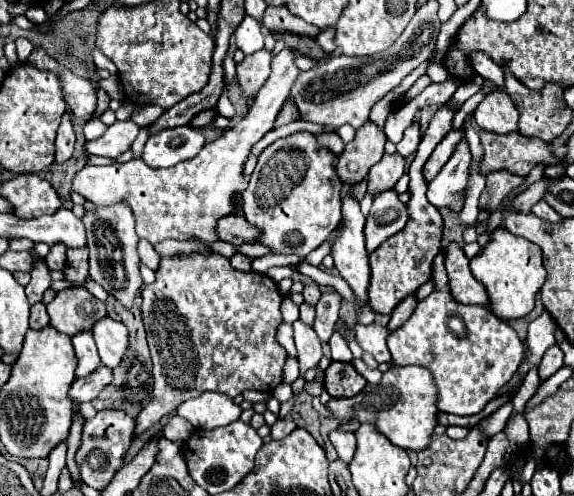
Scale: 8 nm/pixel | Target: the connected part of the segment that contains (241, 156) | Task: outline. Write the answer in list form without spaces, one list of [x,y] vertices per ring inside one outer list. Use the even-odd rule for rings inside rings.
[[[283,49],[279,55],[275,55],[271,75],[253,99],[249,113],[235,127],[223,131],[221,137],[207,143],[197,157],[167,169],[149,169],[141,159],[131,159],[123,165],[113,163],[107,167],[87,165],[77,173],[73,191],[85,195],[95,205],[127,203],[137,221],[137,235],[149,243],[159,243],[163,239],[199,239],[211,245],[219,241],[219,235],[215,233],[219,217],[233,215],[241,207],[241,191],[247,187],[247,181],[243,179],[243,165],[251,153],[251,147],[273,129],[275,117],[299,75],[293,61],[295,53],[291,49]]]

